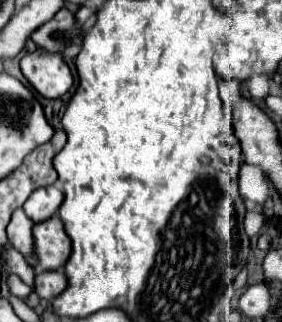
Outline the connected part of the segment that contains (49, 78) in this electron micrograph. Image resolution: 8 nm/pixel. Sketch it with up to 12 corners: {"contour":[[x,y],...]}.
{"contour":[[41,47],[21,71],[45,99],[63,97],[73,75],[63,57]]}

